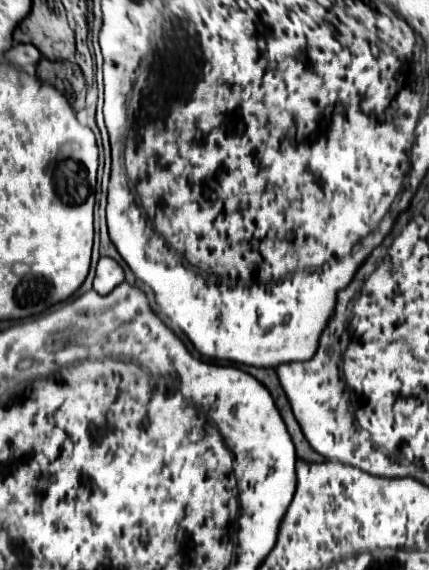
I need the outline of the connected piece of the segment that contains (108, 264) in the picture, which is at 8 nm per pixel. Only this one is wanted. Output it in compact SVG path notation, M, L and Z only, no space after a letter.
M100 258L96 268L96 278L94 278L94 290L106 296L122 282L124 282L124 270L120 268L120 264L112 258Z

